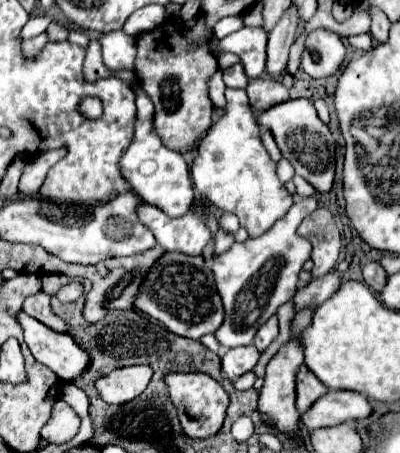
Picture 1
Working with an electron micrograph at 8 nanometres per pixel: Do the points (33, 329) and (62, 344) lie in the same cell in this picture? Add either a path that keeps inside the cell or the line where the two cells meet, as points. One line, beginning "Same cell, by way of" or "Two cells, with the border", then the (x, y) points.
Same cell, by way of (48, 339)

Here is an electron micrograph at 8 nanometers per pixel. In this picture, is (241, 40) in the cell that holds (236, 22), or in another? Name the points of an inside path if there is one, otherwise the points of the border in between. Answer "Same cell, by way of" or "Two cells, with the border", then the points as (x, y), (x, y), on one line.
Two cells, with the border (219, 40), (223, 39), (224, 37), (227, 37), (228, 35), (231, 35), (233, 32), (239, 31), (242, 27), (245, 27)

